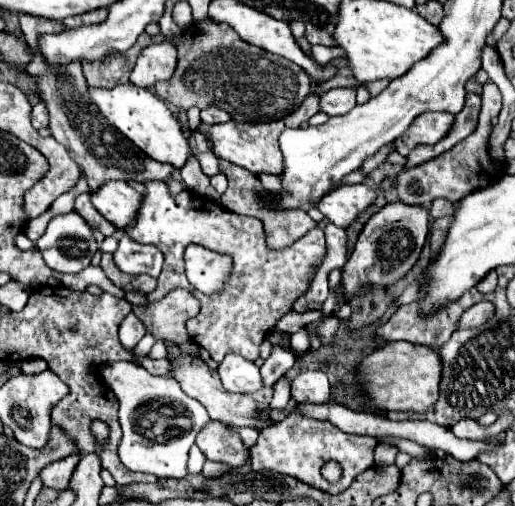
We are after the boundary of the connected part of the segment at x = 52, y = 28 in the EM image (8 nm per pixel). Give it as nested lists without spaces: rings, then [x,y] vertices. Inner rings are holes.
[[[19,16],[19,22],[21,22],[21,30],[25,34],[25,40],[29,44],[29,48],[35,48],[37,44],[37,38],[45,32],[61,32],[65,26],[57,20],[43,20],[43,18],[35,18],[35,16]]]

